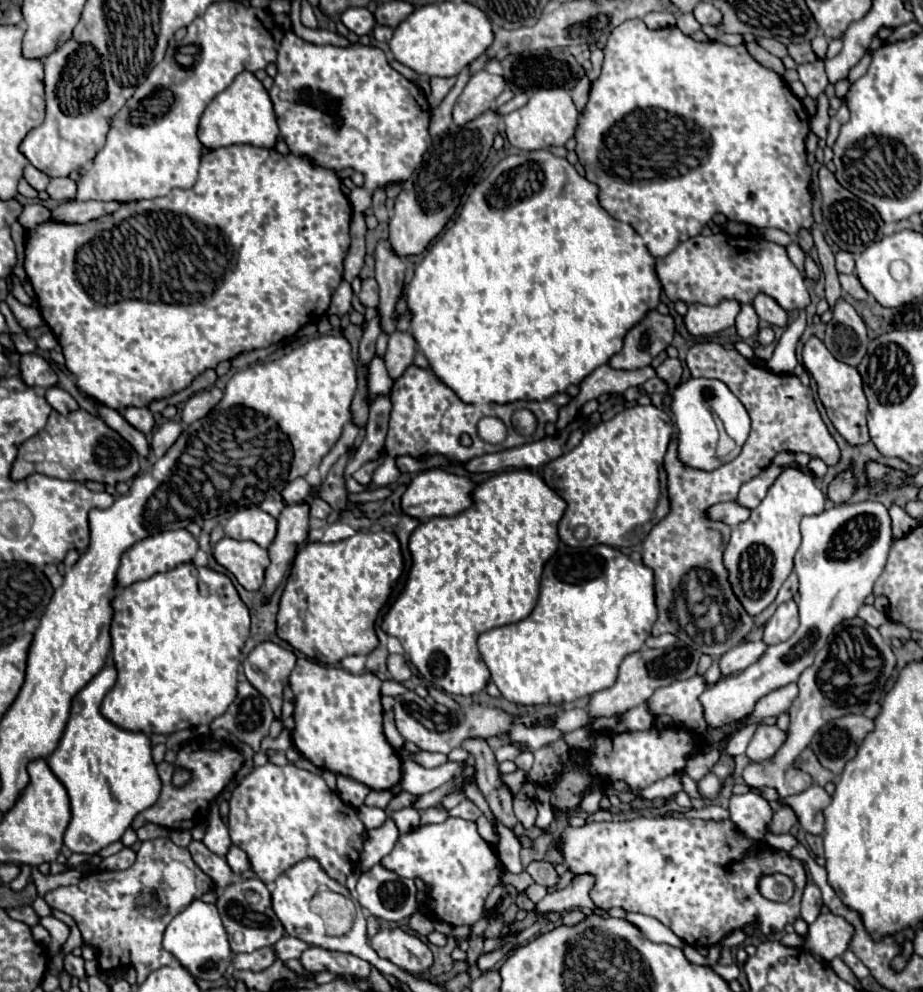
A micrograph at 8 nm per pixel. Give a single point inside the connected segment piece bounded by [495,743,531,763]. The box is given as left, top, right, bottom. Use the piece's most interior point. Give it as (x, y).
(510, 750)

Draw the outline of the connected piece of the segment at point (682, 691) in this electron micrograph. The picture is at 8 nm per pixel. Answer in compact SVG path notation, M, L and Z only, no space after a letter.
M693 675L685 681L675 681L651 695L651 699L647 701L647 711L653 717L671 715L673 721L681 719L679 723L683 725L691 725L695 719L703 721L703 709L699 703L699 695L703 693L703 689L705 683L699 675Z

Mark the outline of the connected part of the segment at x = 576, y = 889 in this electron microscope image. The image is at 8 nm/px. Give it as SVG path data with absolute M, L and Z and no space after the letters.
M583 873L579 877L573 877L573 881L559 891L549 893L543 901L537 903L539 913L547 913L547 911L569 911L569 909L599 909L591 897L589 891L595 885L595 877L591 877L591 873Z

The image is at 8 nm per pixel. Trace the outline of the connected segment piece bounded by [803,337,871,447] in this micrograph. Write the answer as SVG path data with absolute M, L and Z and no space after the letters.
M811 337L805 343L805 347L803 347L803 365L807 367L807 371L815 379L819 399L821 399L833 427L839 431L839 435L853 447L869 443L871 437L869 437L867 421L865 421L865 417L867 417L867 399L865 399L865 393L863 393L863 381L859 377L859 371L851 365L843 365L841 361L835 361L835 357L831 357L829 349L817 337Z

